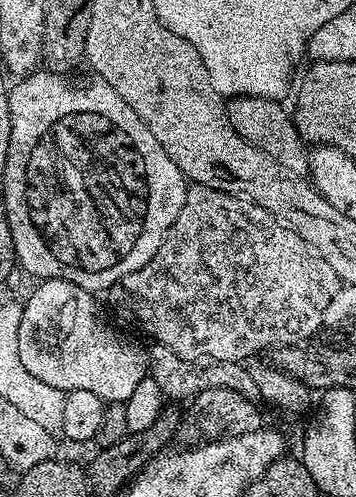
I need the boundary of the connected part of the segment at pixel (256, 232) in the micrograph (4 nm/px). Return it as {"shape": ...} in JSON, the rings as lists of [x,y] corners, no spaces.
{"shape":[[[191,184],[185,194],[185,206],[181,206],[181,214],[177,214],[173,226],[169,226],[157,254],[153,254],[153,258],[149,258],[149,262],[145,262],[145,266],[141,266],[141,270],[125,274],[125,278],[118,280],[109,289],[109,296],[115,299],[115,308],[121,315],[128,316],[145,335],[152,336],[150,339],[154,343],[169,346],[169,350],[173,350],[173,354],[196,362],[233,362],[237,364],[247,362],[250,356],[255,356],[258,352],[265,351],[266,348],[267,352],[280,345],[299,346],[307,342],[307,339],[315,331],[323,328],[325,310],[340,286],[339,275],[333,270],[333,266],[329,266],[329,262],[322,260],[315,253],[314,248],[310,248],[304,240],[297,238],[297,234],[293,234],[293,230],[289,230],[281,221],[273,219],[265,210],[261,210],[261,206],[249,203],[242,196],[230,196],[228,192],[213,190],[209,186]]]}

